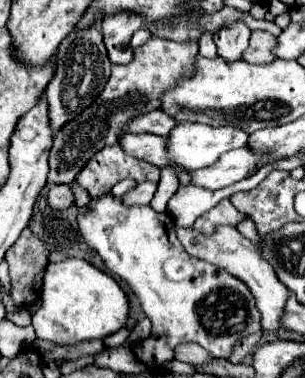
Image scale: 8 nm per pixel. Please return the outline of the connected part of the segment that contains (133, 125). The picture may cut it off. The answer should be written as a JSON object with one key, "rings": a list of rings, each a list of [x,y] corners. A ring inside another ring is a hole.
{"rings":[[[151,111],[151,115],[143,115],[143,119],[133,119],[125,131],[131,133],[153,133],[153,135],[161,135],[161,137],[169,137],[171,127],[175,127],[177,121],[167,115],[165,111]]]}

